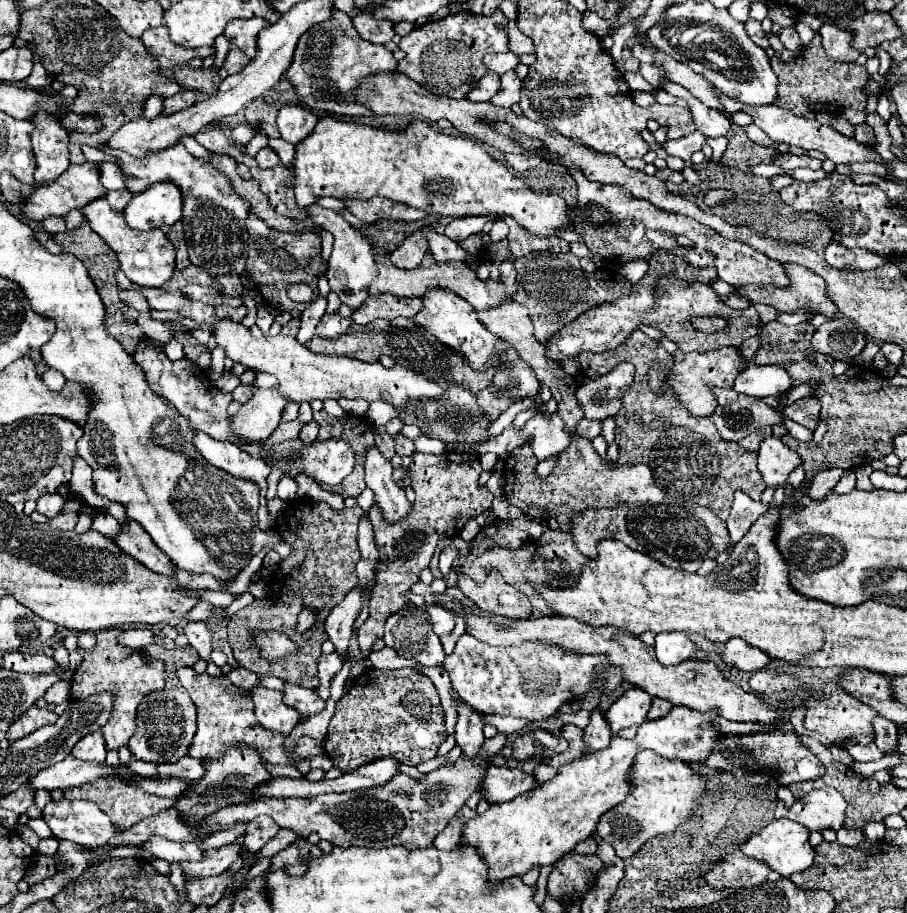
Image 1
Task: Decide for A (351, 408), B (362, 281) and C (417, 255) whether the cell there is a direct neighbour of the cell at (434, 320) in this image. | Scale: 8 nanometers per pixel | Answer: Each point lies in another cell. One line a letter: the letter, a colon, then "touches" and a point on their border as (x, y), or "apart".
A: apart
B: apart
C: apart

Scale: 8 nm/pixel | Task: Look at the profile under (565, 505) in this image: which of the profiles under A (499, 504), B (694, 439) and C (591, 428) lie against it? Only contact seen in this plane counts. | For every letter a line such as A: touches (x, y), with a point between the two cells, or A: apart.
A: touches (507, 499)
B: touches (669, 493)
C: touches (582, 437)

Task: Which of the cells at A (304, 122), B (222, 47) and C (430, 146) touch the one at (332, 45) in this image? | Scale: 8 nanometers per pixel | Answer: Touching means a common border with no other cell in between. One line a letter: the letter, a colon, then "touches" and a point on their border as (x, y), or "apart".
A: touches (310, 107)
B: apart
C: touches (332, 117)

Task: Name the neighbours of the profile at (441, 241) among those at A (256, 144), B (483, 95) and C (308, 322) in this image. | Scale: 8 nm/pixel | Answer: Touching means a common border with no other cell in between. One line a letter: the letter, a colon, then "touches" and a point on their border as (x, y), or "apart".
A: apart
B: apart
C: apart

